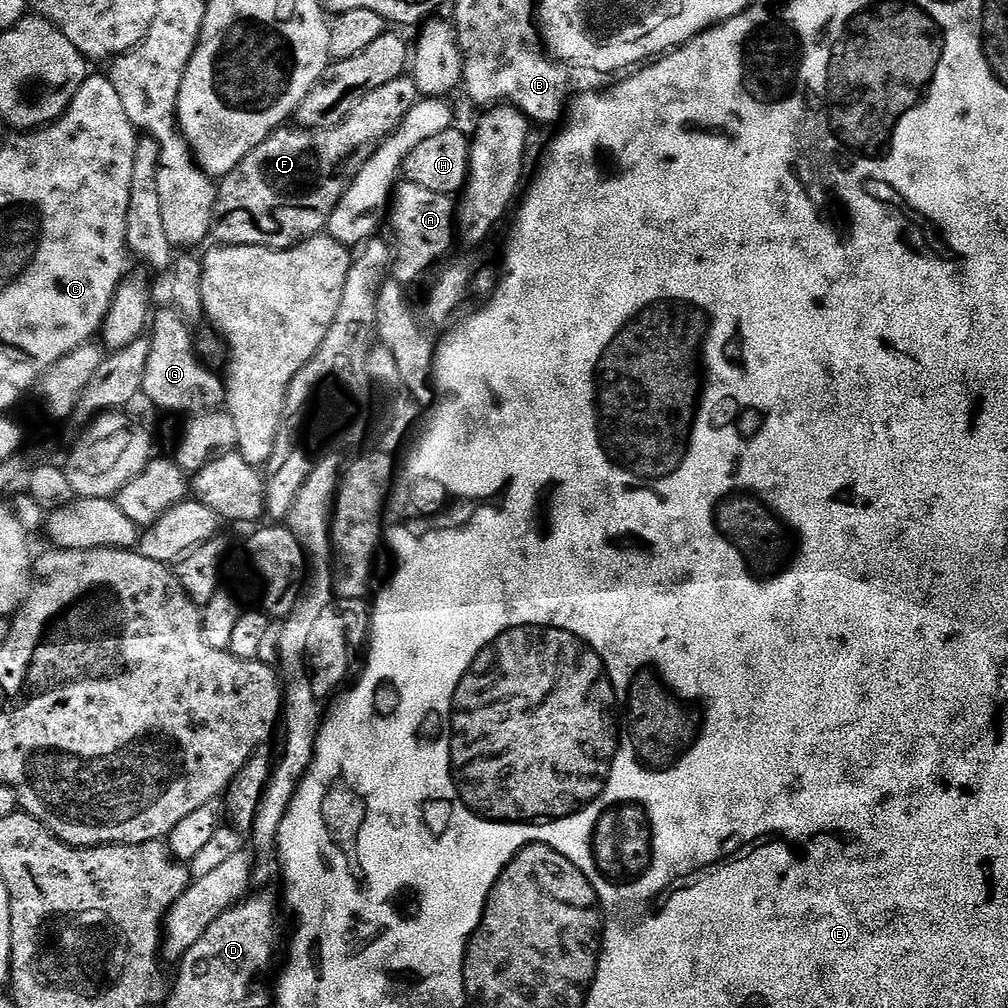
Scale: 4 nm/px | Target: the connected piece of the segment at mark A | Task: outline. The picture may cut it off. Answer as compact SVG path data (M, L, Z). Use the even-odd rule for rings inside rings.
M409 180L397 183L390 201L391 279L402 285L411 286L415 280L422 279L451 250L452 243L455 245L458 240L456 206L457 201L446 194L425 190L423 186L414 186L414 182Z

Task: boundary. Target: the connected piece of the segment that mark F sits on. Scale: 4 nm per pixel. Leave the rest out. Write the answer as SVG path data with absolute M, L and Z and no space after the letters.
M405 74L386 82L386 86L378 86L378 90L370 90L370 94L366 94L366 98L362 98L362 102L355 104L348 117L340 124L329 128L301 128L299 126L277 128L261 144L254 146L254 150L250 150L250 154L246 154L246 158L242 158L242 162L238 162L238 166L234 166L234 170L229 176L223 177L219 181L216 189L216 209L214 210L211 239L220 246L233 244L234 246L262 246L263 248L293 248L294 245L309 240L312 236L321 235L327 229L330 214L334 210L334 206L338 206L342 194L348 188L348 183L355 178L358 170L362 170L362 166L366 166L366 162L376 153L376 148L383 143L384 139L396 130L402 122L402 118L406 118L406 114L410 114L410 106L414 106L420 99L422 97L418 86L413 82L411 75Z

